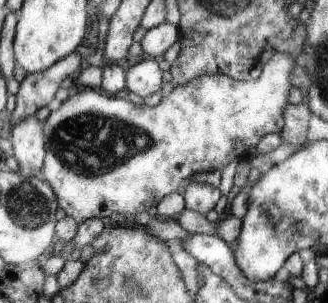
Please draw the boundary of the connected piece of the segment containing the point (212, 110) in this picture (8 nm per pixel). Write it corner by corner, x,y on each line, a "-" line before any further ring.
275,52
275,54
263,65
262,73
256,80
240,81
231,78
225,74
203,75
195,77
189,83
176,86
167,96
163,96
157,106
148,106
132,103
123,98
117,98
115,95
107,96
107,94
99,94
99,91
93,88
81,88
77,94
69,96
67,100
62,102
61,106
55,111
51,111
49,117
43,123
43,134
45,136
46,158
41,168
43,178
49,184
54,185
55,192
58,193
59,206
65,210
66,214
75,218
80,225
85,220
97,217
104,221
108,221
111,214
141,214
145,210
156,207
162,198
168,194
179,190
181,180
189,178
192,174
213,172
213,170
223,170
229,162
235,159
247,159
248,150
256,147
259,141
266,134
280,133
285,127
285,119
283,116
284,108
289,104
289,93
293,85
291,83
291,74
295,66
299,66
299,58
287,54
287,52

